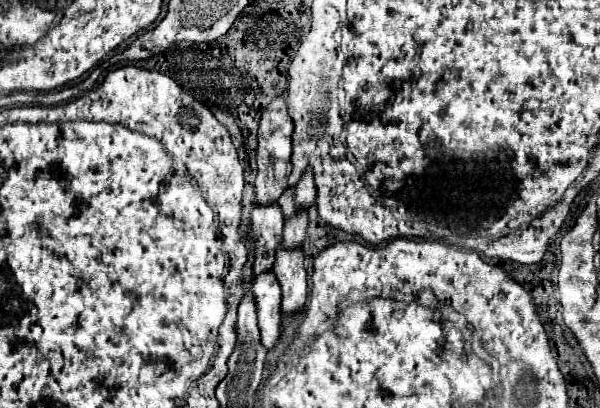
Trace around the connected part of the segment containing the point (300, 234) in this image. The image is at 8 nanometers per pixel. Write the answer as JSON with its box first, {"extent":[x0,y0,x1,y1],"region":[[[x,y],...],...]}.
{"extent":[284,208,308,248],"region":[[[298,208],[292,216],[284,220],[284,246],[288,248],[302,246],[306,238],[306,226],[308,226],[308,212],[304,208]]]}

